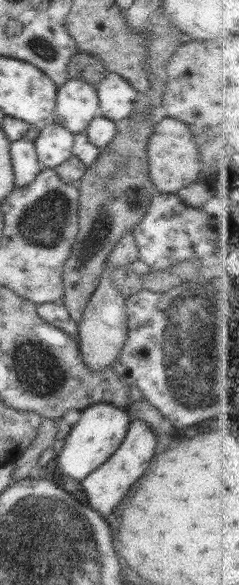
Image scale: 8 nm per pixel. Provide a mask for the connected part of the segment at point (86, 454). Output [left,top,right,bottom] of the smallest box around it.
[56,403,132,480]

